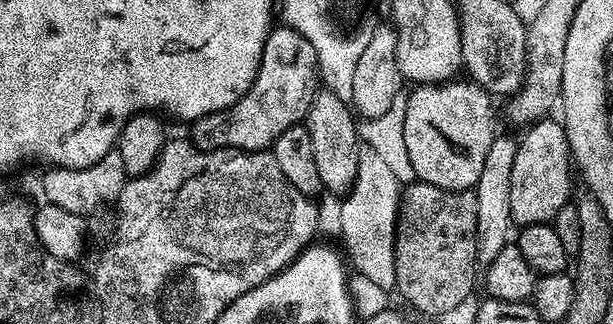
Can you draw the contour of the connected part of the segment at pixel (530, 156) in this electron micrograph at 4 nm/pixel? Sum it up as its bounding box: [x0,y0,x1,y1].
[509,117,572,228]

